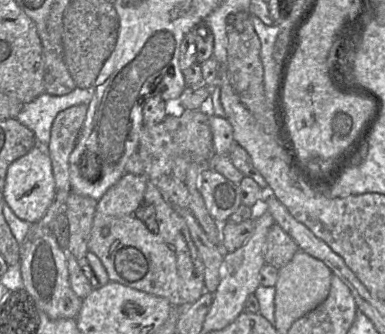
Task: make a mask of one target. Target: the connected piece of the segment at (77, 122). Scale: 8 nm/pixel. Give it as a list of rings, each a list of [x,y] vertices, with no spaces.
[[[79,104],[59,112],[51,127],[51,137],[44,148],[52,163],[55,196],[41,220],[32,224],[32,234],[50,232],[54,217],[64,208],[71,193],[69,156],[82,130],[88,104]]]

